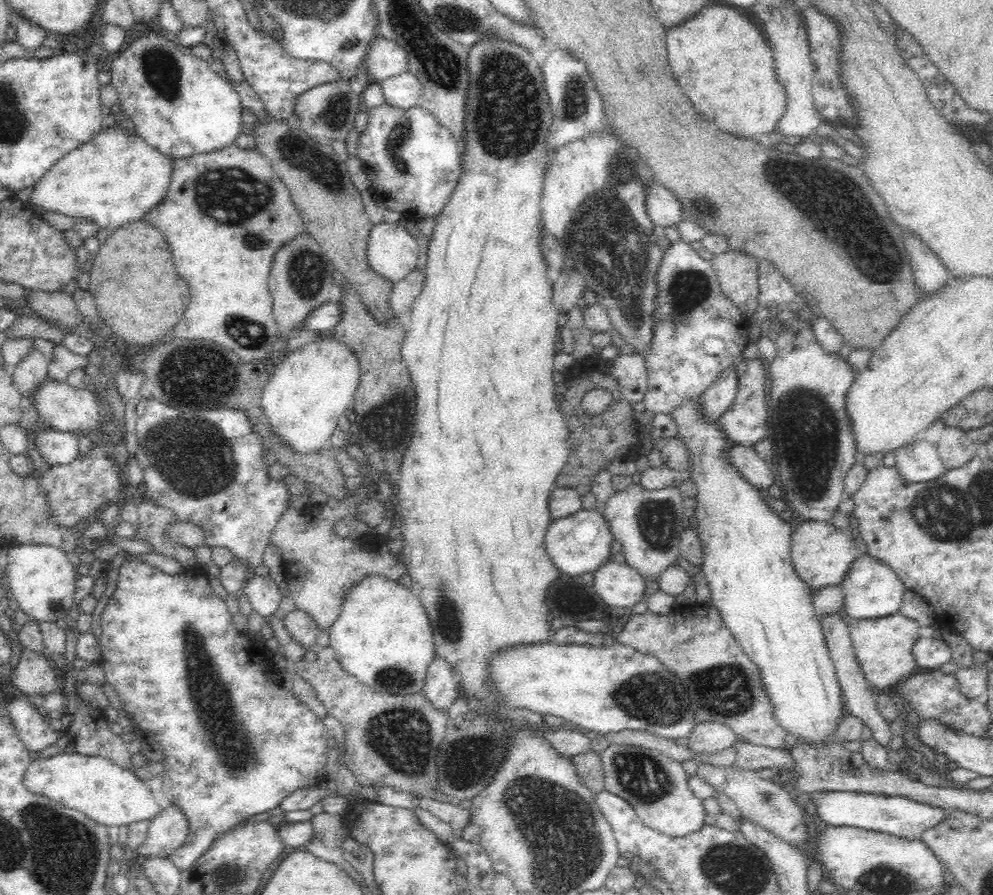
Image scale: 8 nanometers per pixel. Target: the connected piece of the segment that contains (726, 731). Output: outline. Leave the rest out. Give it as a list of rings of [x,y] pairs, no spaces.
[[[699,722],[696,729],[688,738],[688,748],[696,754],[712,755],[722,750],[732,747],[740,742],[734,729],[728,727],[728,724],[715,722]]]

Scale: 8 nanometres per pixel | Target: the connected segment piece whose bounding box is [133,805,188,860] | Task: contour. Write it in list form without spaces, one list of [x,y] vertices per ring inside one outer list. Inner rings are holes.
[[[169,805],[150,821],[146,840],[134,850],[142,860],[167,858],[188,836],[188,823],[176,807]]]

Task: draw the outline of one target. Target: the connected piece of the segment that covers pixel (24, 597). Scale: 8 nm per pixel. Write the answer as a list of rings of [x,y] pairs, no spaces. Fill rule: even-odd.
[[[19,543],[10,548],[7,559],[10,590],[26,616],[51,623],[70,618],[74,606],[74,583],[78,576],[69,553],[50,545]]]

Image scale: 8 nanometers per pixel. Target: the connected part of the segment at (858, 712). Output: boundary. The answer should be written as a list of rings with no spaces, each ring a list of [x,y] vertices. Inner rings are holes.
[[[837,614],[828,616],[828,618],[820,618],[824,642],[828,649],[830,658],[832,659],[840,689],[842,689],[842,700],[844,702],[845,712],[862,721],[864,726],[870,730],[872,736],[891,751],[891,729],[887,721],[883,718],[883,715],[878,711],[875,702],[876,690],[871,687],[870,683],[868,683],[862,669],[860,668],[860,663],[856,658],[855,650],[852,646],[852,637],[849,633],[848,622],[849,620],[844,621]]]

